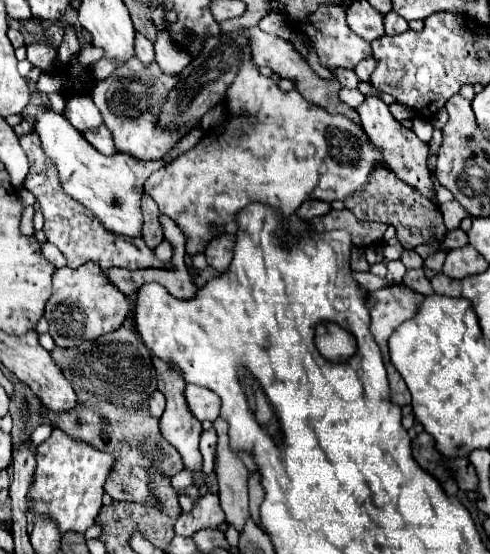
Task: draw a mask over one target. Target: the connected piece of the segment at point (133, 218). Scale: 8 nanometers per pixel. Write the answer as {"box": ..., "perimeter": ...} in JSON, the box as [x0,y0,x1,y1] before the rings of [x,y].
{"box":[20,81,164,237],"perimeter":[[[28,81],[28,87],[32,91],[30,103],[20,113],[22,119],[34,119],[34,133],[42,141],[42,151],[46,157],[56,165],[60,175],[60,185],[66,195],[70,195],[74,201],[84,205],[94,217],[100,219],[104,229],[124,235],[124,237],[138,237],[142,229],[142,213],[140,213],[140,197],[144,181],[160,169],[164,163],[158,161],[138,161],[132,155],[114,153],[114,155],[102,155],[96,151],[88,141],[84,141],[82,133],[76,131],[64,115],[54,113],[36,91],[36,81]]]}

